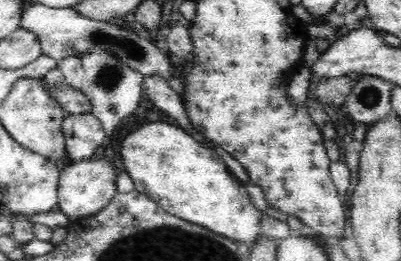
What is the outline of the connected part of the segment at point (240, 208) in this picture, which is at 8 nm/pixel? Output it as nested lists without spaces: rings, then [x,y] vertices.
[[[148,123],[136,131],[132,131],[122,143],[122,161],[134,182],[135,190],[156,201],[160,208],[182,220],[202,225],[220,235],[242,241],[249,245],[260,239],[262,233],[262,213],[252,204],[246,191],[246,185],[240,183],[234,174],[226,167],[222,158],[214,150],[196,141],[188,135],[184,128],[178,128],[168,123]]]

